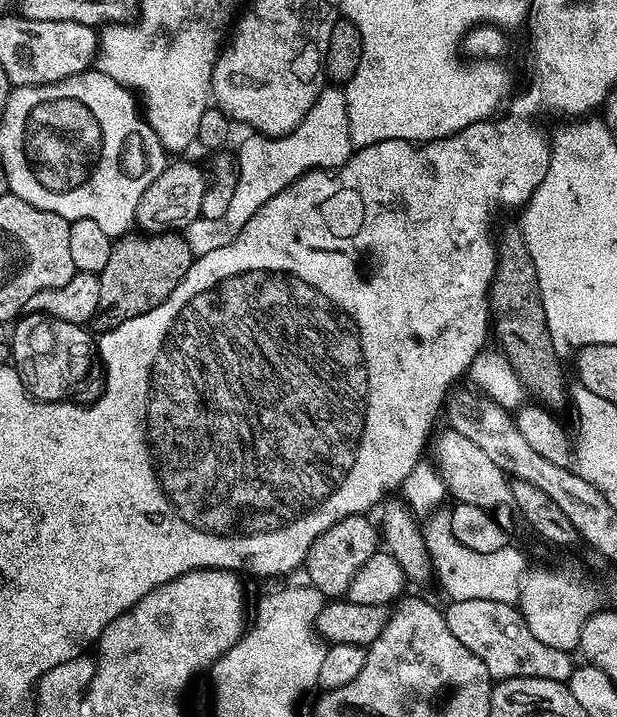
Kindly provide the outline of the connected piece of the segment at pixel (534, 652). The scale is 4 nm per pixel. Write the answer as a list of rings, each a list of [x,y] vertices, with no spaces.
[[[482,598],[469,600],[453,600],[449,608],[442,612],[450,634],[470,650],[470,654],[478,654],[482,658],[482,666],[491,674],[493,681],[510,678],[546,678],[567,682],[572,676],[573,657],[562,650],[554,650],[554,646],[546,646],[538,642],[526,626],[524,615],[516,604],[506,602],[486,602]]]

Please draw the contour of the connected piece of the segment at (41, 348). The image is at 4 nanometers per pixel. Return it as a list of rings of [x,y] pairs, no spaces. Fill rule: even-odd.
[[[38,312],[21,315],[11,325],[11,359],[24,384],[24,391],[29,396],[49,402],[64,402],[69,399],[68,391],[75,384],[83,382],[92,360],[94,364],[94,340],[88,337],[88,330],[79,324],[62,322]]]

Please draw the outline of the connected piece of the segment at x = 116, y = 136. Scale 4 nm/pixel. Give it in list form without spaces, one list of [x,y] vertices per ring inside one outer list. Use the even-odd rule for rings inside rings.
[[[99,70],[91,75],[85,99],[92,104],[92,112],[100,116],[100,124],[104,124],[104,164],[100,164],[100,172],[96,172],[96,180],[92,180],[92,192],[88,192],[84,200],[76,200],[76,196],[48,196],[26,172],[6,172],[6,182],[11,195],[22,198],[22,202],[30,202],[30,206],[38,206],[38,210],[53,212],[69,222],[90,218],[90,222],[98,222],[98,227],[106,230],[108,236],[119,238],[135,225],[142,194],[146,194],[150,184],[164,172],[170,156],[148,124],[132,89],[123,88]],[[120,188],[124,188],[124,200],[120,200]]]

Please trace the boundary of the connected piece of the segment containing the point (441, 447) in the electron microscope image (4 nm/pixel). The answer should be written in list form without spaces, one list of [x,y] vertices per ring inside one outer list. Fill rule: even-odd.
[[[451,431],[437,442],[434,463],[440,477],[444,479],[447,493],[451,499],[453,496],[453,501],[466,506],[478,506],[489,514],[499,514],[498,512],[513,507],[510,477],[501,468],[494,466],[490,457],[480,447],[474,446],[474,442],[470,442],[470,438],[466,438],[461,432]]]

